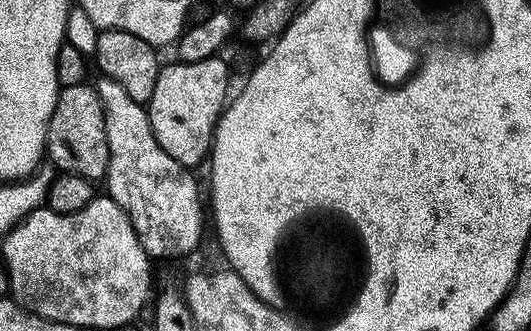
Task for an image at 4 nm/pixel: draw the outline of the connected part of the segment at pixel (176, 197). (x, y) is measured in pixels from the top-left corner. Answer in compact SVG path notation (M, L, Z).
M101 76L95 82L107 120L109 141L108 197L112 198L131 220L150 259L185 258L201 246L205 234L207 210L201 207L201 186L192 169L167 156L155 140L149 111L141 106L115 80Z

